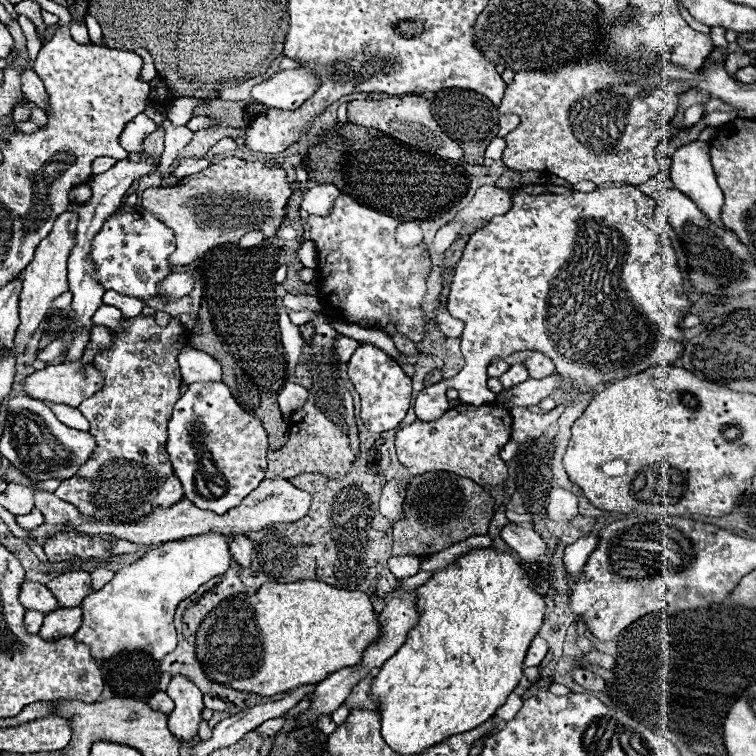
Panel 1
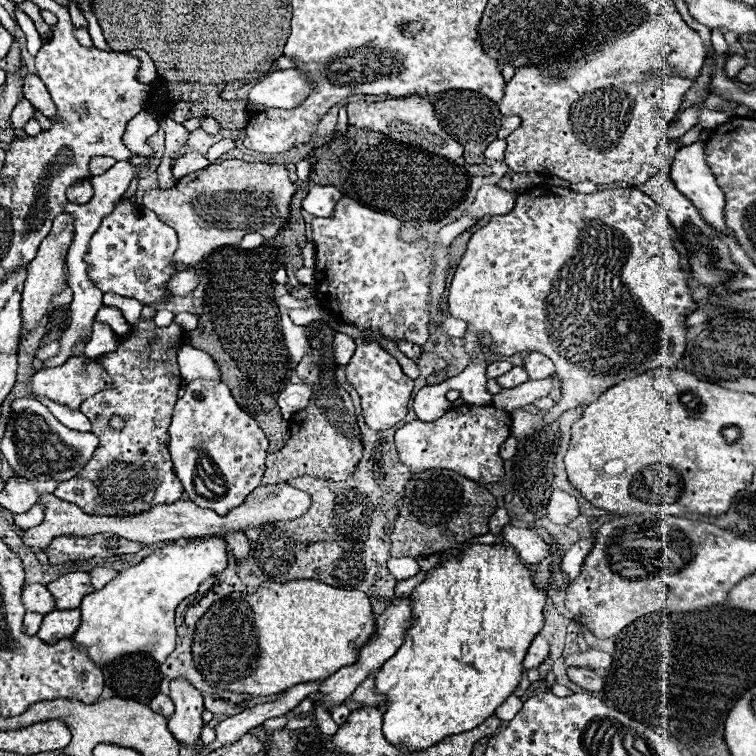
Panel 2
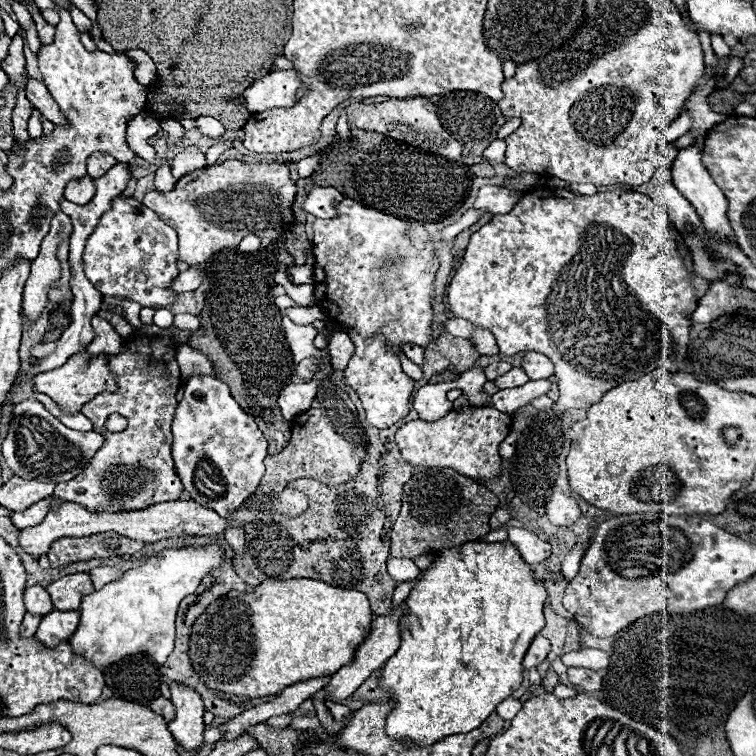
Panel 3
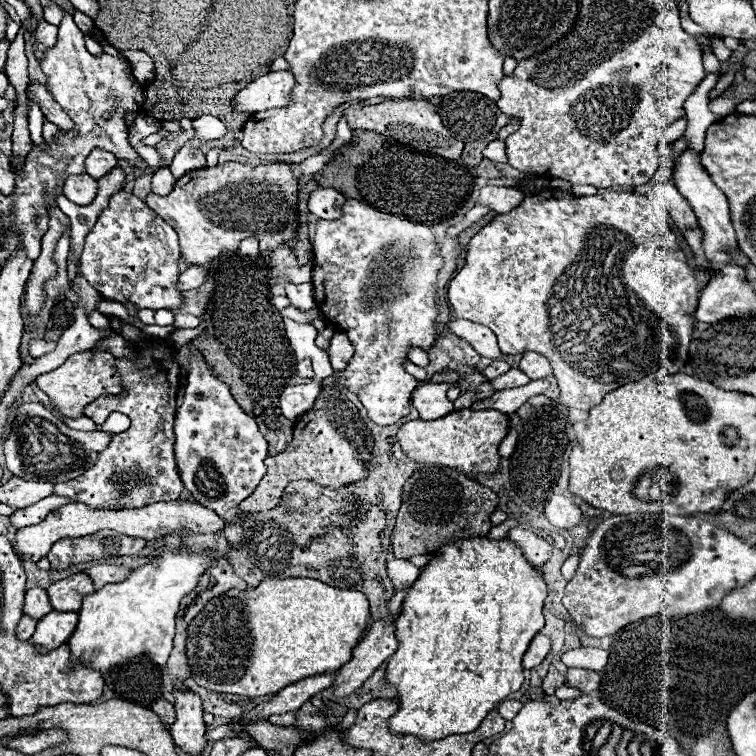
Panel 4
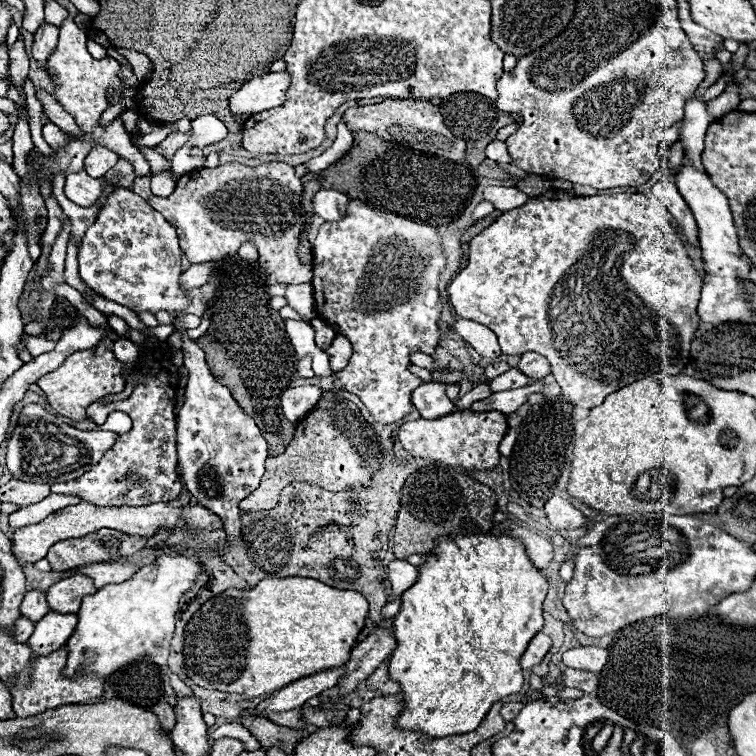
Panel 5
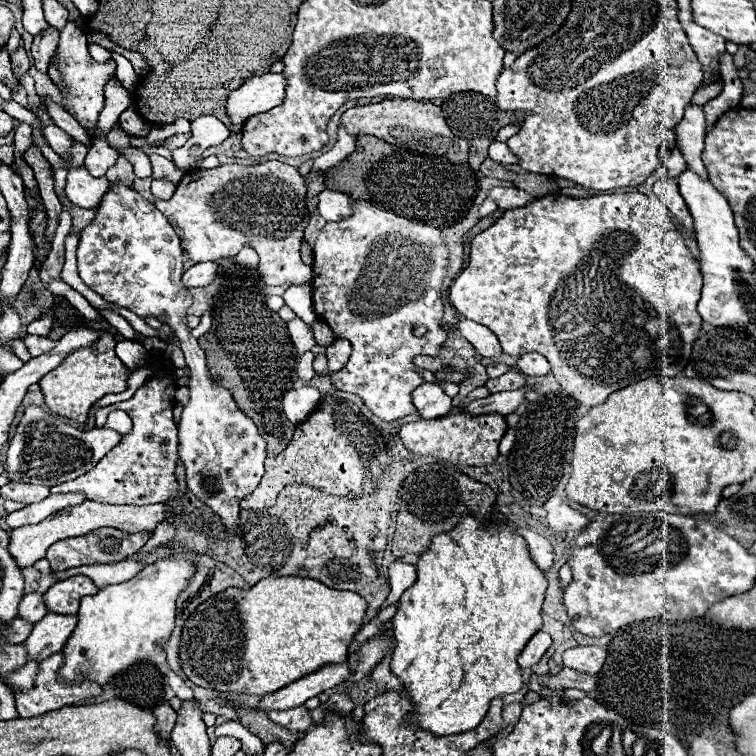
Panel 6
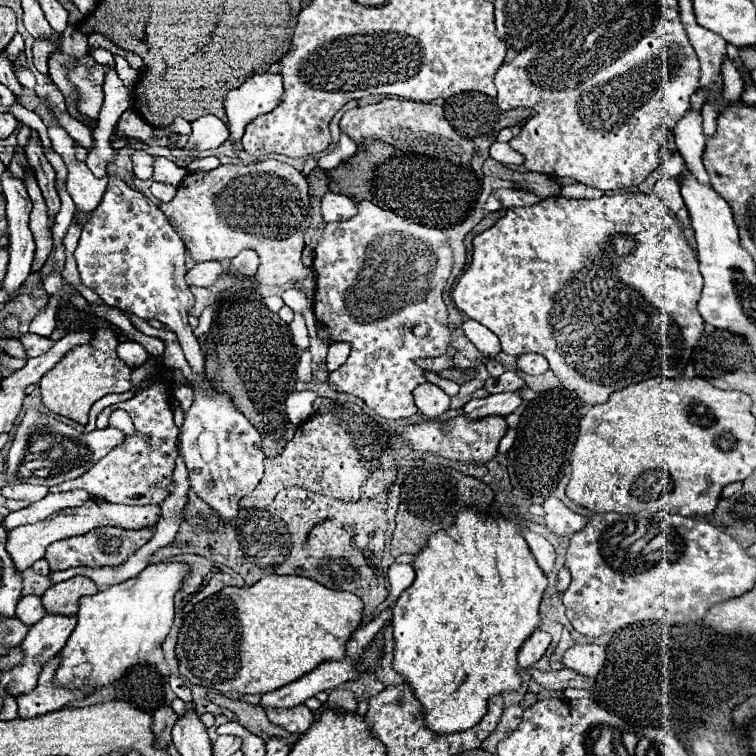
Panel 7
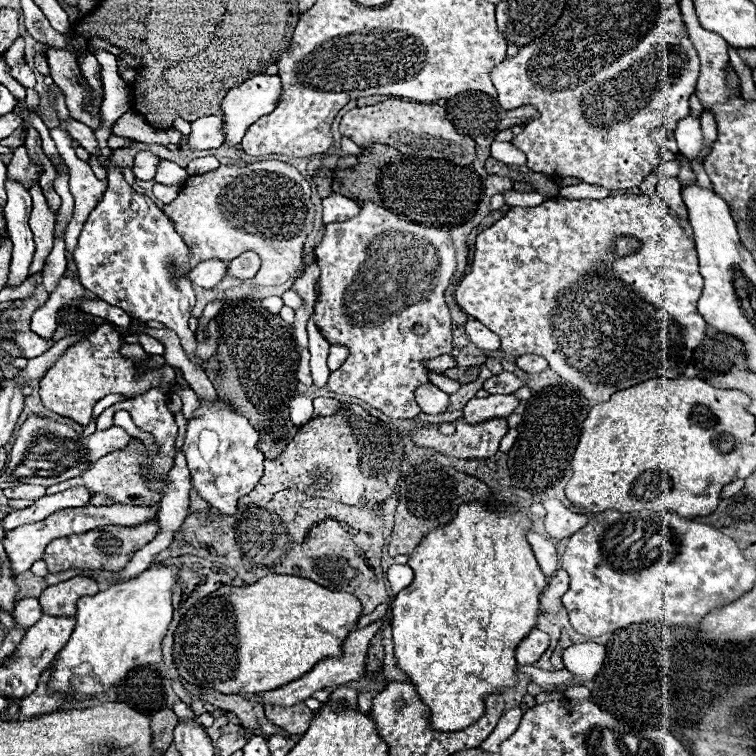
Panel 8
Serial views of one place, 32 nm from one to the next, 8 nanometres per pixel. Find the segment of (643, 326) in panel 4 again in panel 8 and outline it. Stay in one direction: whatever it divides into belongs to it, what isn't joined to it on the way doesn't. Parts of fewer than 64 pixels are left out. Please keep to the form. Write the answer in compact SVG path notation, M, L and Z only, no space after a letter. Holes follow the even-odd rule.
M622 194L606 196L600 200L568 200L568 198L550 198L534 208L510 208L510 212L498 220L492 228L476 236L474 258L470 270L456 284L454 298L458 306L474 320L488 326L502 340L502 352L506 354L538 354L544 356L550 368L578 394L592 404L606 402L614 392L640 384L652 378L678 378L690 362L692 350L700 344L706 334L706 322L696 310L696 302L702 292L702 276L698 272L698 258L692 240L684 234L678 220L670 214L668 206L658 196L646 194Z

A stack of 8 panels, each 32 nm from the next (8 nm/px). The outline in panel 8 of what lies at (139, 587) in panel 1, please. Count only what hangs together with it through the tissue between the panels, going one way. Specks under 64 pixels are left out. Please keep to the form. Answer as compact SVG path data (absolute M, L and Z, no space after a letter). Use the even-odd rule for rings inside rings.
M150 566L140 576L110 586L104 592L98 592L96 596L84 596L78 600L76 610L76 628L66 642L66 646L58 652L56 664L52 670L50 688L58 692L68 692L74 696L74 700L88 700L94 694L100 694L108 690L110 686L118 684L134 666L146 666L146 664L158 664L162 662L162 638L168 632L168 626L172 622L172 590L178 582L182 566Z

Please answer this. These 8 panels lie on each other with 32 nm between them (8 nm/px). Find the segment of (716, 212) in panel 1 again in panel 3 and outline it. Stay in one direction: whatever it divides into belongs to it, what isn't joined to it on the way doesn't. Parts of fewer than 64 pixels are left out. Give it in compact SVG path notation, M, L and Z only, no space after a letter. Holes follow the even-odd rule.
M694 144L694 146L688 146L688 148L682 148L672 164L672 178L674 178L674 184L676 188L690 200L690 204L696 208L700 220L704 222L704 226L710 230L710 236L712 240L724 240L724 238L730 238L734 240L734 232L728 224L728 218L726 218L726 196L724 192L716 186L716 182L712 180L708 168L702 164L702 144Z

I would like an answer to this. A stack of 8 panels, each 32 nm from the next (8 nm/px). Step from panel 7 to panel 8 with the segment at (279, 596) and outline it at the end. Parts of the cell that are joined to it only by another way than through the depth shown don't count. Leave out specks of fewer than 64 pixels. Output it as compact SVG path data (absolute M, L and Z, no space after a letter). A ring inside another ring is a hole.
M268 574L250 586L224 586L196 602L180 620L174 636L178 674L194 686L224 694L262 694L298 680L318 660L340 658L342 642L360 620L362 604L354 594L332 592L308 578Z

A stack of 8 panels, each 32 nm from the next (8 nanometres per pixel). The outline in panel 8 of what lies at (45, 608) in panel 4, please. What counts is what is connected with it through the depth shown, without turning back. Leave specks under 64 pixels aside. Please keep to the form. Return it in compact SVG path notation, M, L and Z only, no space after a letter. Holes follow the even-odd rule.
M22 598L16 602L14 608L14 620L24 626L30 628L32 624L36 624L36 620L40 620L42 616L42 608L40 608L40 600L38 598Z

